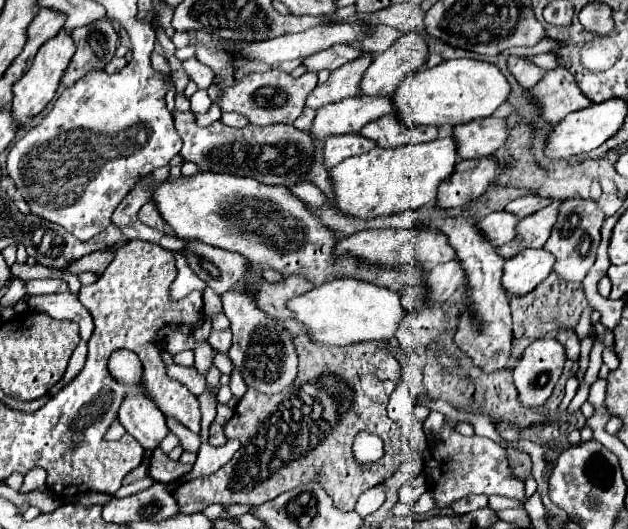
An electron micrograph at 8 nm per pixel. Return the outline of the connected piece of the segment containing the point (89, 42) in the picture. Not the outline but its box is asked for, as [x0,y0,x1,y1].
[61,18,117,86]

